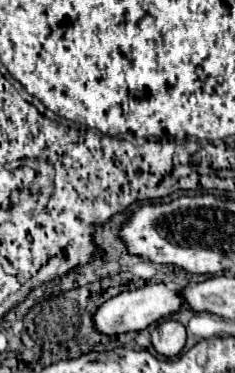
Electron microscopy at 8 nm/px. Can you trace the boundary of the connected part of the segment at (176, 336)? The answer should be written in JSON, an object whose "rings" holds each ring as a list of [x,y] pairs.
{"rings":[[[162,321],[152,333],[154,349],[164,357],[176,357],[186,345],[186,327],[178,321]]]}

